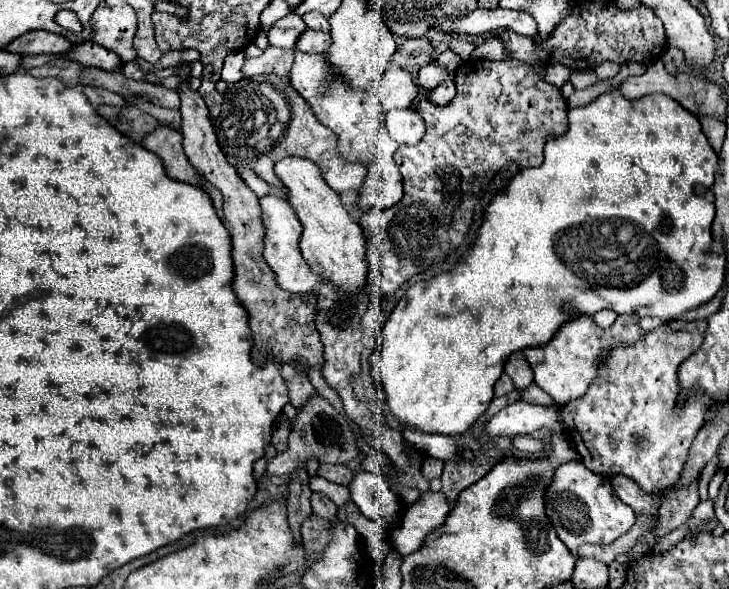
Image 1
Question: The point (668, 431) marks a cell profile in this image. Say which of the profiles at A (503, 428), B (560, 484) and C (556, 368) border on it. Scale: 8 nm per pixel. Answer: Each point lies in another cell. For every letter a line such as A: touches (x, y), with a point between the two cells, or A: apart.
A: touches (560, 417)
B: touches (589, 468)
C: touches (602, 369)

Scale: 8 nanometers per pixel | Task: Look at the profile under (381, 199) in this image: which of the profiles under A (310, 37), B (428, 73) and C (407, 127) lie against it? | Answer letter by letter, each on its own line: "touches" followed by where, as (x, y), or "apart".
A: touches (309, 53)
B: touches (415, 81)
C: touches (386, 126)

